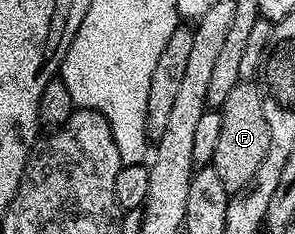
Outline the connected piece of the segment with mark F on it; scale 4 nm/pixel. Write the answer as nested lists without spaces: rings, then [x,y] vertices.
[[[239,81],[228,93],[228,101],[220,108],[220,142],[216,145],[216,153],[212,166],[220,173],[220,181],[224,181],[224,189],[231,193],[244,189],[252,177],[256,177],[256,169],[264,161],[270,144],[268,121],[264,121],[264,101],[262,89],[257,82]]]

